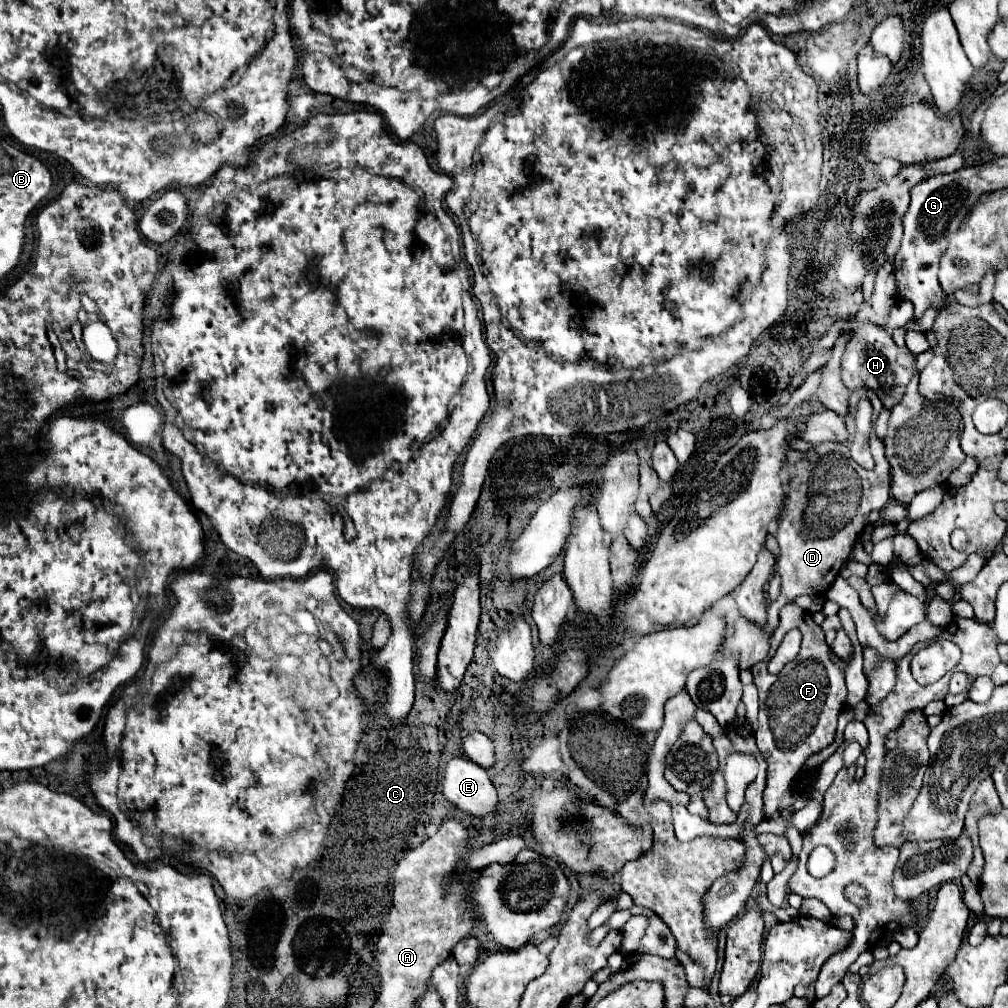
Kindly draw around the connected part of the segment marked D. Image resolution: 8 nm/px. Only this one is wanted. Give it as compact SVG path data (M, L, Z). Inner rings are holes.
M876 433L870 435L870 449L874 457L874 469L866 471L862 469L848 453L830 451L826 455L818 455L816 447L806 451L806 459L796 465L796 475L788 483L788 495L784 503L782 517L778 521L778 531L776 539L780 545L780 567L778 573L782 577L782 593L776 601L768 605L768 623L764 629L758 629L756 625L750 625L748 621L744 625L734 625L734 631L726 637L724 641L724 653L726 655L736 655L738 653L738 669L752 669L758 661L766 659L768 655L768 641L770 633L774 631L774 625L778 625L778 611L786 605L792 603L794 597L798 595L818 595L822 597L824 591L834 583L834 579L840 573L840 567L848 561L852 547L860 539L864 527L868 525L868 513L874 509L882 509L888 499L890 499L890 465L884 457L884 443L876 437Z

